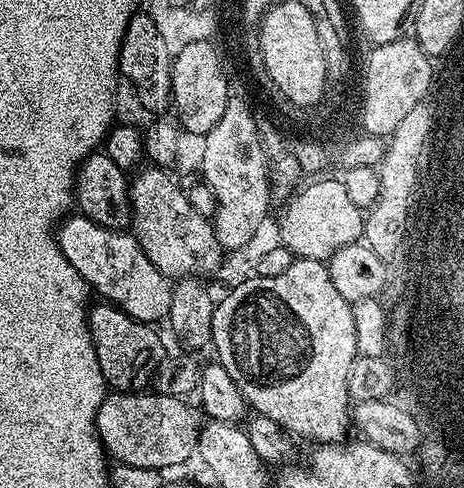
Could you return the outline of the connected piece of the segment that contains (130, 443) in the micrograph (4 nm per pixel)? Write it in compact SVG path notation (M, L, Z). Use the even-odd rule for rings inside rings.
M112 391L100 404L96 415L97 435L106 453L120 465L135 468L155 469L160 472L165 468L181 465L197 450L197 437L203 427L203 416L196 407L192 408L182 397L159 394L150 391Z

